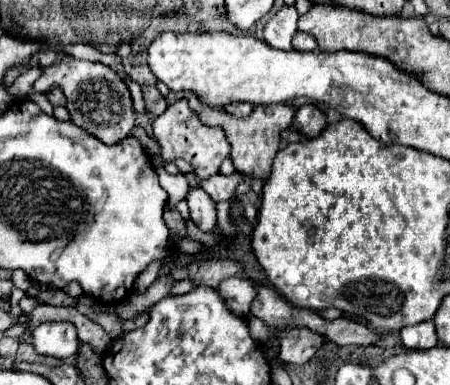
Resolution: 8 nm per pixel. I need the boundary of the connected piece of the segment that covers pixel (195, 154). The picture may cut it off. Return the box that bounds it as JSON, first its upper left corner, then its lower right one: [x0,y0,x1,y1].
[152,99,230,179]

